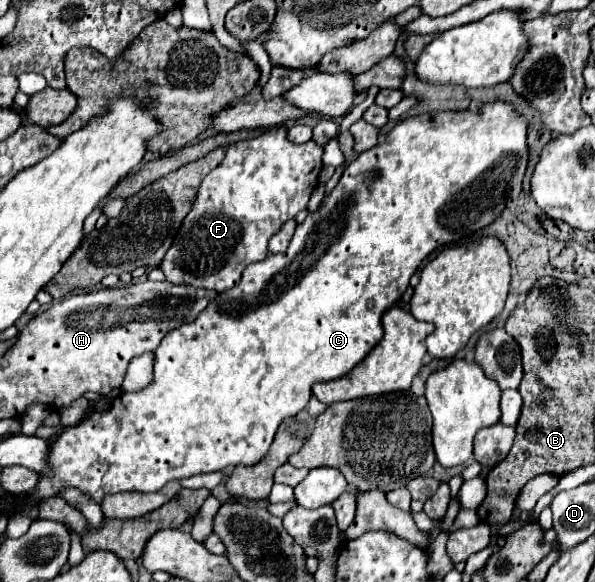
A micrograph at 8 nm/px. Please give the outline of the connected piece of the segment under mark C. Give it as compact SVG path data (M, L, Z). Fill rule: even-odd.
M496 101L484 105L480 113L470 113L470 111L436 111L436 113L426 113L418 117L408 117L400 121L382 143L376 147L360 153L354 161L350 161L338 181L338 185L332 189L328 199L320 205L318 211L310 213L304 223L296 227L296 233L286 249L286 253L280 255L270 255L264 261L248 265L244 269L242 279L238 285L232 289L218 293L216 299L210 301L210 305L192 321L182 325L180 329L174 329L168 333L158 349L154 351L156 361L154 361L154 381L136 393L122 393L114 399L110 411L104 413L88 413L82 423L68 427L60 433L56 443L48 451L48 463L50 471L42 473L40 485L36 487L36 493L32 495L34 501L42 501L48 497L58 497L60 489L66 485L78 487L86 493L90 493L98 503L104 499L104 495L112 493L122 493L122 491L158 491L162 489L168 481L176 479L186 479L198 473L208 473L208 471L222 471L224 467L236 467L240 465L254 465L256 461L264 459L268 453L272 439L276 435L276 429L282 419L296 415L296 411L304 409L310 399L310 389L314 381L330 381L338 379L344 373L348 373L354 365L358 365L370 349L380 341L384 335L382 329L382 315L388 307L392 307L402 293L408 287L410 277L434 249L440 245L456 243L474 231L490 225L494 219L500 217L504 203L510 199L518 199L522 193L522 177L528 165L528 145L526 145L526 121L516 115L512 105Z

